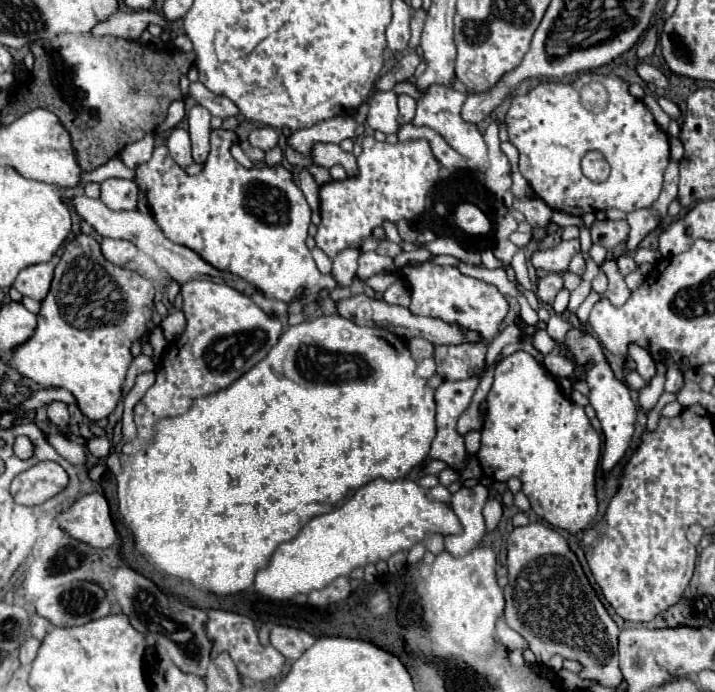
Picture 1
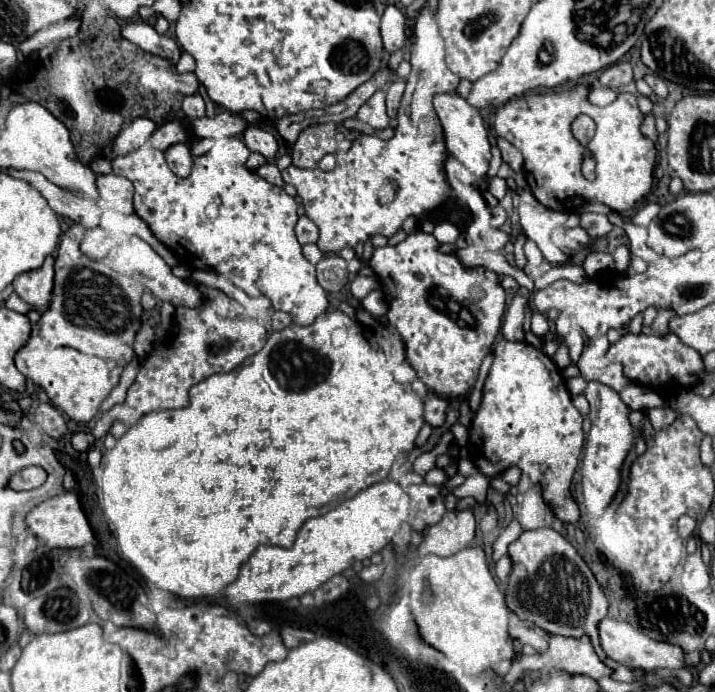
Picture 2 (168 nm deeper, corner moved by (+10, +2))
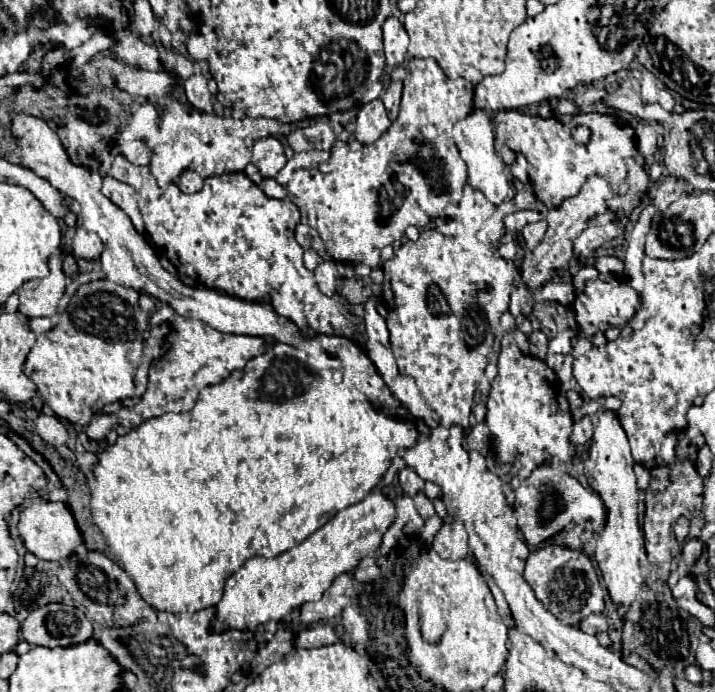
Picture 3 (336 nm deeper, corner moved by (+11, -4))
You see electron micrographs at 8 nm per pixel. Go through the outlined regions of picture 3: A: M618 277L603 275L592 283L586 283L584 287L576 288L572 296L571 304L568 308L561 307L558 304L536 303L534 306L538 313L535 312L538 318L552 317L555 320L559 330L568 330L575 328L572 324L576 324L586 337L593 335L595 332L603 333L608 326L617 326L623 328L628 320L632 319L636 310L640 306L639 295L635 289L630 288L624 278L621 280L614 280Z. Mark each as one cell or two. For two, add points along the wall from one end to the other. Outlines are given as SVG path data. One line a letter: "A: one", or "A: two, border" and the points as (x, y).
A: one

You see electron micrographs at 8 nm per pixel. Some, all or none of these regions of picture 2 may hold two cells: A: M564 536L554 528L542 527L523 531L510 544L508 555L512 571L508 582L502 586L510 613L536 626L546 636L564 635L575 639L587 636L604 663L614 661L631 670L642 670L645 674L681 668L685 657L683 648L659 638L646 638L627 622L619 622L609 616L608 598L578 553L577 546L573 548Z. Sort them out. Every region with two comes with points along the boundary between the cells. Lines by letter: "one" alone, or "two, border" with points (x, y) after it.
A: two, border (608, 616), (597, 625), (600, 646), (607, 660)

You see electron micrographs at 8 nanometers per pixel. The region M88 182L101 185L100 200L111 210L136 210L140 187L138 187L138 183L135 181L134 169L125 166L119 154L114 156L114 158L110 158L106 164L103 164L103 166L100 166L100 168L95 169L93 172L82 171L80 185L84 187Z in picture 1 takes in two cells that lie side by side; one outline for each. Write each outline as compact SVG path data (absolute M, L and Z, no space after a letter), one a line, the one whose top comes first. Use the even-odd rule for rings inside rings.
M119 154L114 156L114 158L110 158L106 164L103 164L103 166L100 166L100 168L95 169L93 172L82 171L80 185L84 187L88 182L101 185L105 180L112 177L135 181L134 169L125 166Z
M114 178L101 183L100 200L111 210L136 210L140 187L134 180Z

